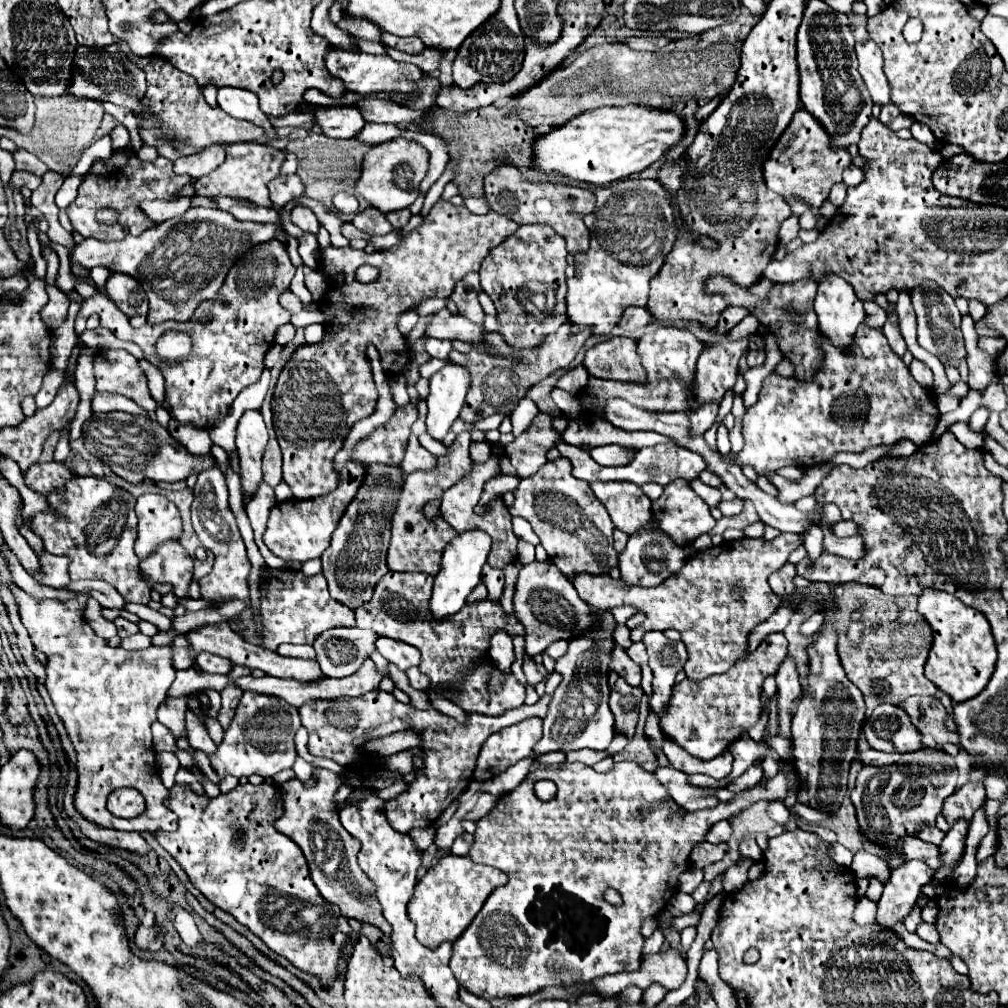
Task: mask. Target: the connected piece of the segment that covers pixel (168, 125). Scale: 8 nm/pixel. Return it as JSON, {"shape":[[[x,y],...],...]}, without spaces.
{"shape":[[[159,55],[153,57],[135,57],[135,63],[139,69],[147,75],[147,93],[141,99],[143,111],[139,113],[139,137],[143,145],[165,145],[171,143],[175,147],[193,147],[193,149],[205,149],[213,143],[237,143],[237,141],[261,141],[267,143],[269,137],[265,131],[245,119],[235,119],[227,115],[219,105],[211,107],[197,81],[189,77],[187,73],[173,67],[169,61],[163,61]]]}

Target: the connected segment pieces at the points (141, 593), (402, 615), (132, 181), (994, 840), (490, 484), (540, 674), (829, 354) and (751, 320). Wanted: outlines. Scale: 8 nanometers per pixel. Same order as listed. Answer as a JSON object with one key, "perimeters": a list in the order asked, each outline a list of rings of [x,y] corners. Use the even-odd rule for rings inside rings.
{"perimeters":[[[[77,475],[65,483],[61,493],[51,491],[47,503],[55,513],[37,513],[33,531],[43,539],[45,551],[51,555],[69,557],[69,577],[103,579],[123,593],[129,603],[151,601],[151,583],[143,579],[139,559],[133,551],[137,539],[135,497],[129,491],[115,487],[107,479],[93,475]]],[[[389,571],[375,585],[373,599],[355,609],[355,619],[357,619],[357,627],[373,629],[379,637],[391,637],[391,639],[415,645],[423,655],[423,661],[421,661],[419,667],[431,679],[433,687],[449,687],[469,667],[471,661],[479,659],[479,655],[489,649],[489,637],[495,629],[505,627],[511,635],[521,635],[521,623],[515,619],[515,615],[503,615],[501,605],[491,603],[489,599],[483,601],[481,605],[471,605],[471,607],[465,605],[458,613],[443,620],[442,624],[439,621],[433,621],[433,617],[429,617],[429,593],[431,593],[431,589],[433,589],[433,577],[425,577],[425,573],[395,573],[395,571]]],[[[121,149],[125,157],[129,157],[129,163],[123,167],[111,167],[109,159],[107,161],[95,161],[93,169],[83,177],[83,183],[79,185],[79,195],[77,199],[67,207],[67,215],[75,227],[75,231],[83,237],[93,237],[99,241],[117,241],[125,235],[137,235],[143,233],[145,229],[151,229],[157,225],[147,217],[147,213],[139,207],[141,201],[149,199],[163,199],[163,201],[177,201],[179,191],[191,183],[189,175],[177,175],[173,171],[173,161],[165,157],[157,157],[153,163],[145,163],[137,157],[135,151],[131,149]],[[111,167],[111,169],[109,169]],[[129,173],[129,175],[127,175]],[[99,207],[115,207],[121,211],[121,219],[115,227],[103,227],[95,221],[95,211]]],[[[991,829],[981,840],[980,846],[977,849],[976,860],[983,861],[989,856],[993,856],[996,853],[998,847],[998,835],[996,829]]],[[[503,473],[497,475],[497,477],[493,477],[493,481],[487,481],[485,483],[485,489],[483,489],[481,505],[477,507],[477,513],[481,513],[485,509],[485,505],[489,503],[489,499],[493,499],[495,495],[503,495],[505,491],[513,491],[517,485],[519,485],[519,479],[517,477],[503,475]]],[[[523,653],[523,673],[527,677],[527,683],[531,683],[531,685],[537,685],[545,677],[543,665],[535,663],[535,659],[527,657],[527,653]]],[[[863,321],[855,333],[855,343],[851,345],[851,351],[847,355],[843,355],[843,351],[837,349],[829,341],[829,337],[821,335],[821,341],[823,361],[809,381],[803,381],[795,375],[783,377],[779,373],[771,373],[763,381],[757,403],[749,407],[743,417],[745,447],[737,455],[725,455],[725,461],[735,463],[739,467],[751,465],[757,475],[767,475],[785,465],[821,465],[827,463],[839,451],[863,451],[873,445],[893,445],[901,439],[911,439],[913,443],[923,445],[931,439],[931,433],[939,421],[939,409],[935,403],[933,389],[923,387],[921,383],[917,387],[917,381],[909,373],[909,367],[899,355],[893,353],[893,349],[889,349],[887,337],[881,329],[873,329],[867,325],[867,321]]],[[[753,315],[744,317],[733,329],[731,335],[733,338],[743,338],[752,335],[759,327],[759,320]]]]}

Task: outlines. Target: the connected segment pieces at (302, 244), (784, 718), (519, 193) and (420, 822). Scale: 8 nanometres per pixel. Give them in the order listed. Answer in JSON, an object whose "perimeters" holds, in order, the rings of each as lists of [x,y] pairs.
{"perimeters":[[[[305,232],[302,237],[299,238],[298,253],[304,263],[310,269],[316,271],[319,270],[318,254],[320,247],[316,237],[310,233]]],[[[787,657],[787,661],[783,661],[775,679],[777,679],[777,699],[775,701],[779,707],[779,713],[777,713],[779,735],[787,737],[791,741],[791,705],[803,691],[791,657]]],[[[503,165],[497,173],[485,177],[485,199],[489,207],[515,223],[547,223],[567,241],[567,251],[571,255],[585,253],[589,249],[591,233],[583,223],[583,217],[595,209],[595,195],[589,189],[577,189],[567,185],[551,183],[527,183],[521,181],[519,171],[513,165]]],[[[361,695],[361,697],[339,697],[339,699],[317,699],[307,701],[301,709],[301,723],[309,731],[309,743],[307,749],[315,757],[327,757],[333,759],[345,767],[351,767],[353,759],[359,757],[357,745],[361,741],[367,741],[369,737],[381,737],[387,733],[395,733],[401,729],[417,729],[425,737],[425,771],[409,783],[409,789],[395,797],[393,801],[387,801],[385,813],[389,817],[389,823],[393,829],[407,833],[415,827],[429,827],[437,821],[441,811],[455,801],[473,779],[473,767],[477,763],[479,749],[489,737],[489,733],[495,733],[497,729],[503,729],[507,725],[519,723],[529,717],[545,717],[545,709],[549,705],[549,697],[539,699],[535,705],[521,705],[517,709],[511,709],[509,713],[503,713],[501,717],[485,717],[477,713],[469,713],[469,725],[457,725],[451,717],[445,717],[437,709],[419,711],[407,703],[399,703],[393,695]]]]}

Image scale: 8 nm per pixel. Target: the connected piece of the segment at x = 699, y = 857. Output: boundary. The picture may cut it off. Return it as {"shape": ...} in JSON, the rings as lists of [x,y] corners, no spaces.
{"shape":[[[703,841],[701,845],[695,845],[695,847],[693,847],[691,863],[693,863],[695,867],[701,867],[701,869],[703,869],[703,867],[707,867],[707,865],[723,859],[725,853],[727,853],[727,843],[717,843],[717,845],[713,845],[713,843]]]}

